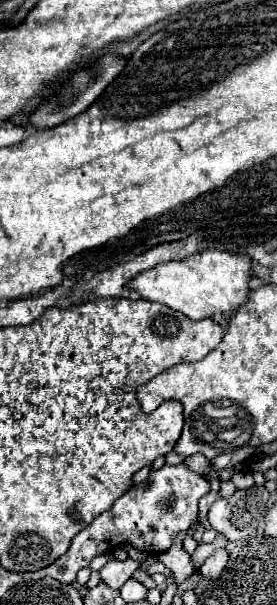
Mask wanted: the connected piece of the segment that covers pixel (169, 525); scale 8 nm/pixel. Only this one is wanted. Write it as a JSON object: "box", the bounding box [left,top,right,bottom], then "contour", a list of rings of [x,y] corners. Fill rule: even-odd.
{"box":[30,464,210,584],"contour":[[[184,464],[178,466],[162,466],[160,470],[150,472],[148,480],[136,488],[130,488],[122,498],[114,502],[114,506],[106,512],[102,512],[98,518],[92,520],[88,528],[78,532],[72,538],[72,544],[68,548],[68,554],[64,554],[60,560],[56,560],[52,566],[40,571],[30,572],[30,581],[36,581],[46,576],[56,578],[58,582],[72,584],[76,582],[76,572],[92,562],[92,558],[98,554],[104,554],[104,550],[114,550],[122,544],[132,544],[138,550],[140,548],[154,548],[158,552],[146,552],[152,556],[158,556],[166,552],[174,538],[180,532],[186,532],[198,518],[198,500],[210,490],[206,478],[202,474],[192,472]]]}

